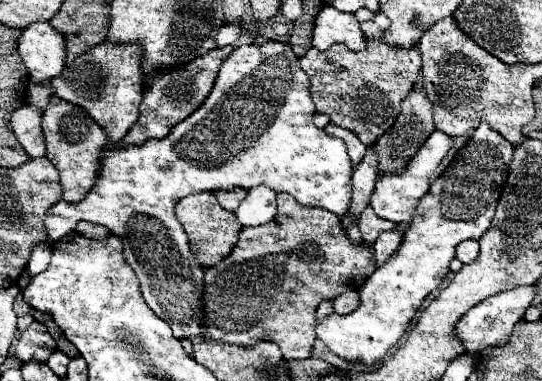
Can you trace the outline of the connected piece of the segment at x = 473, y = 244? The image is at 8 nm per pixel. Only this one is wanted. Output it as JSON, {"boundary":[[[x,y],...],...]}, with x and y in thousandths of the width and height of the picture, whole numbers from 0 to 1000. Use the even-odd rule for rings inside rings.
{"boundary":[[[856,630],[856,635],[849,635],[849,640],[841,646],[841,677],[845,677],[849,688],[856,688],[856,682],[875,682],[875,677],[882,672],[882,656],[886,656],[886,646],[882,646],[878,630]]]}

